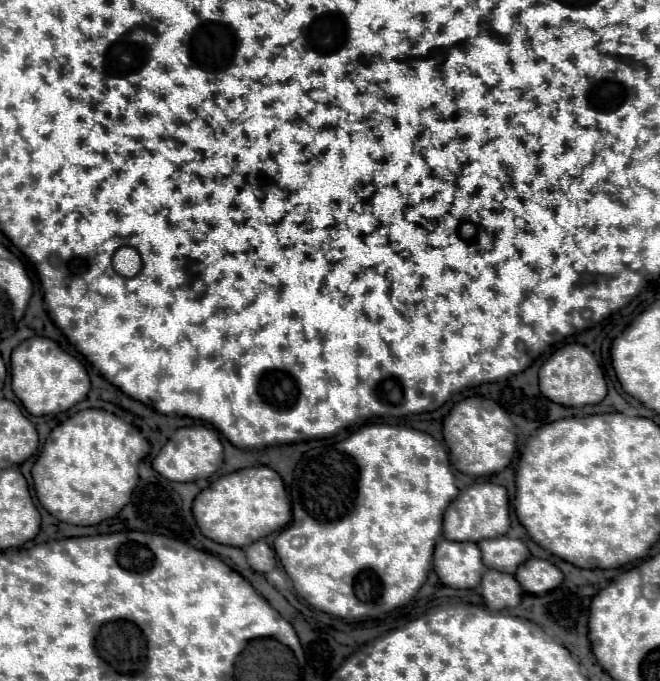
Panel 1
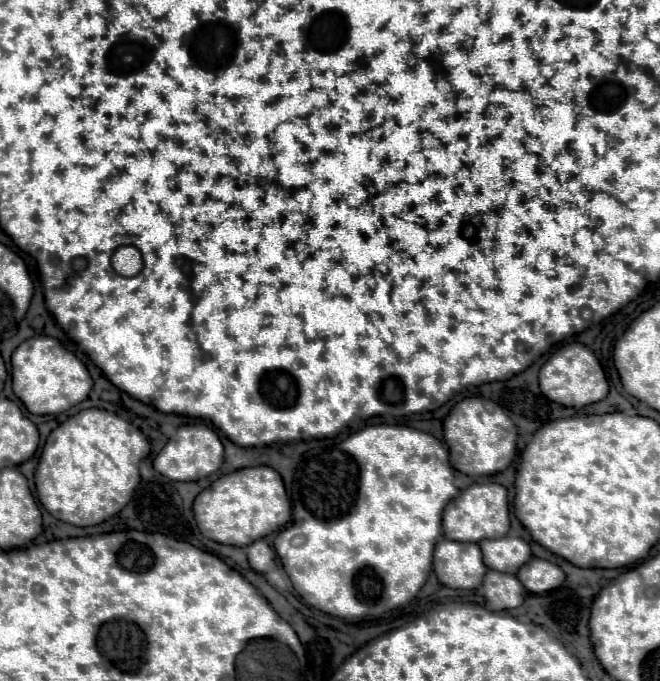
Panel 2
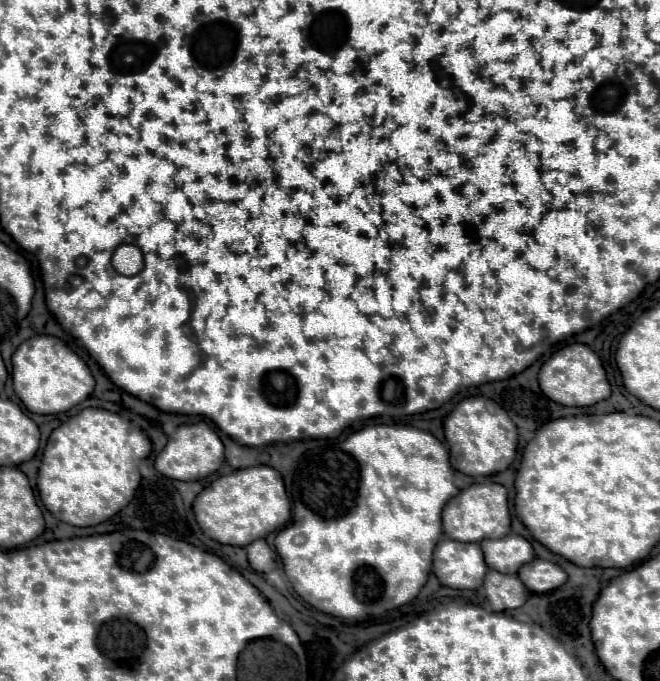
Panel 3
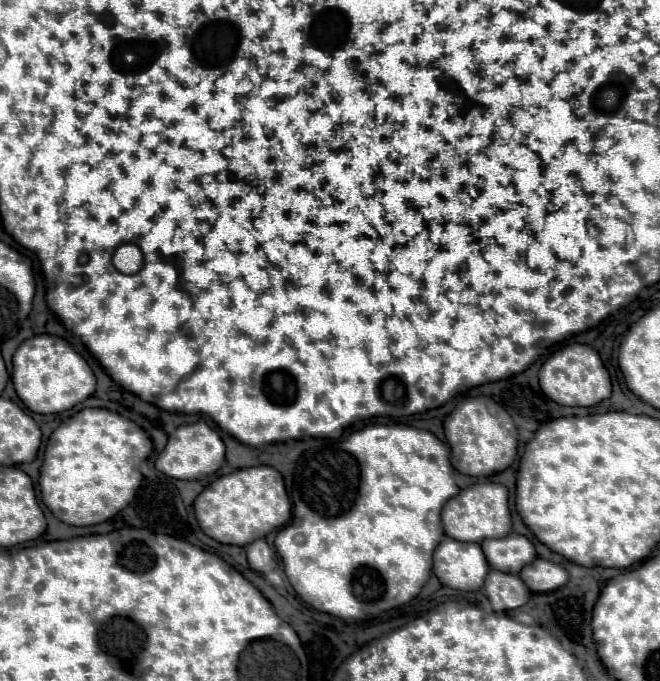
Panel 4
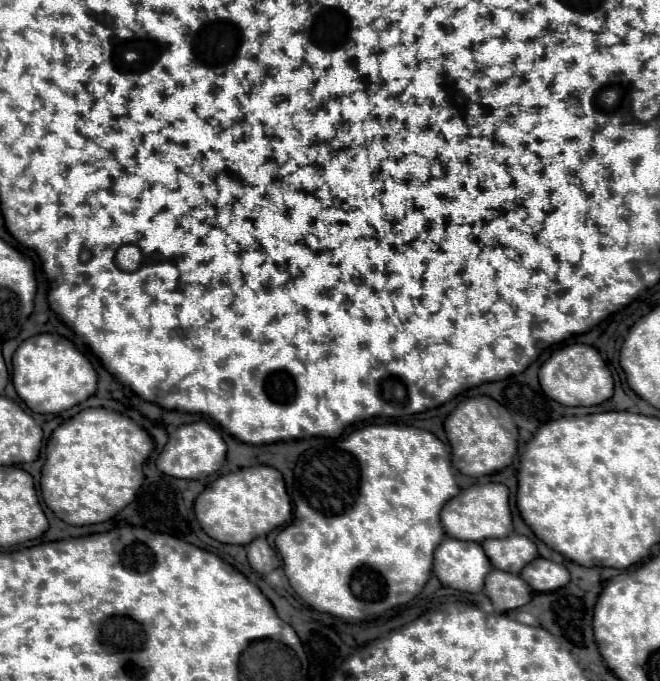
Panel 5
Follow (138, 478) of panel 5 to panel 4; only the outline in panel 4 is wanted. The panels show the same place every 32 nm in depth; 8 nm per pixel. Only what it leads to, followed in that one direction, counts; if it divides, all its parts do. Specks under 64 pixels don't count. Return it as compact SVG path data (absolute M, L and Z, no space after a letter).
M84 408L50 436L40 468L40 494L48 510L70 526L92 526L126 508L142 484L140 462L152 448L150 436L130 418L106 408Z

